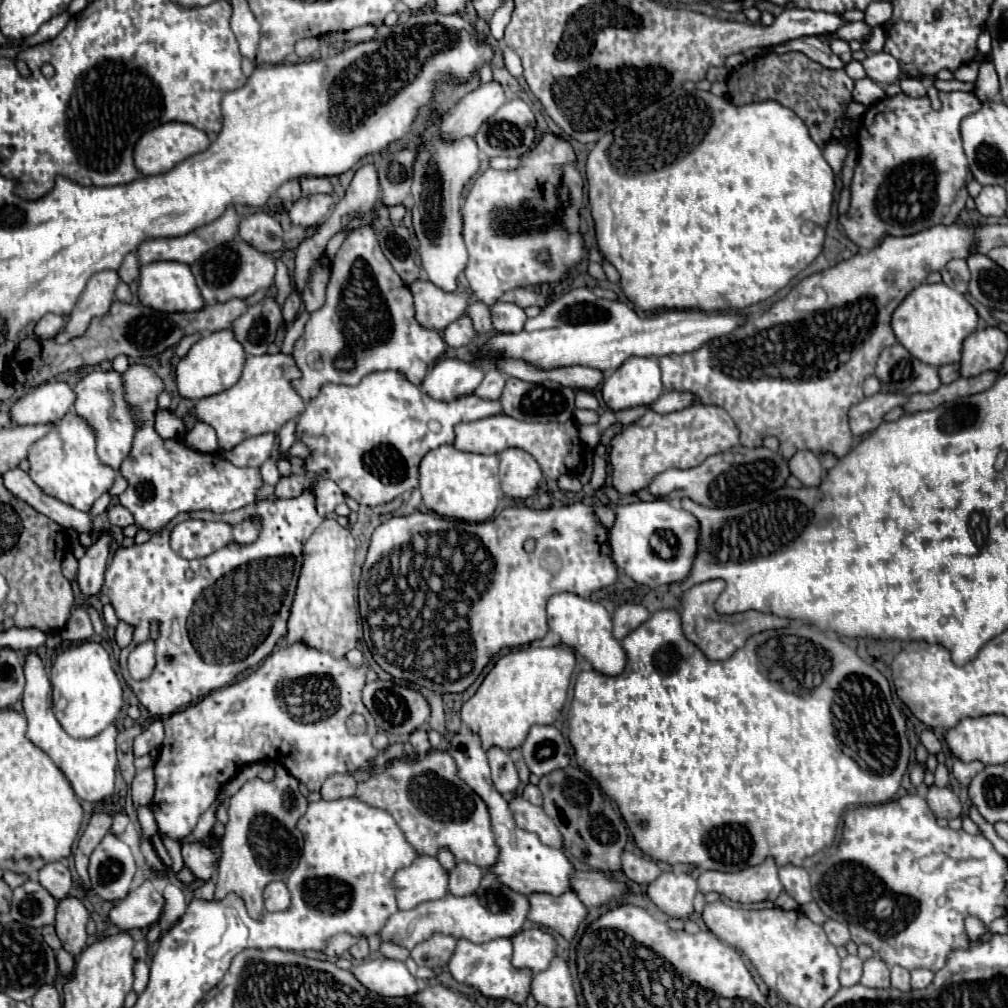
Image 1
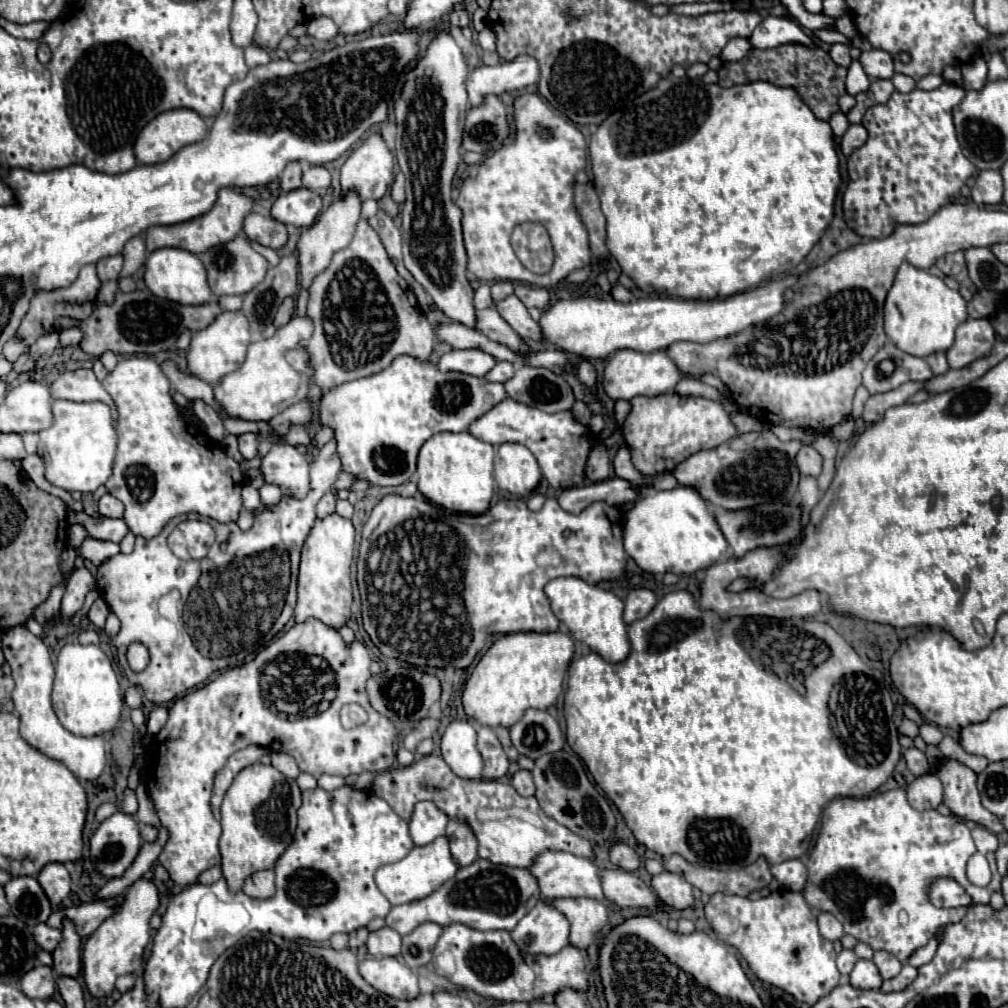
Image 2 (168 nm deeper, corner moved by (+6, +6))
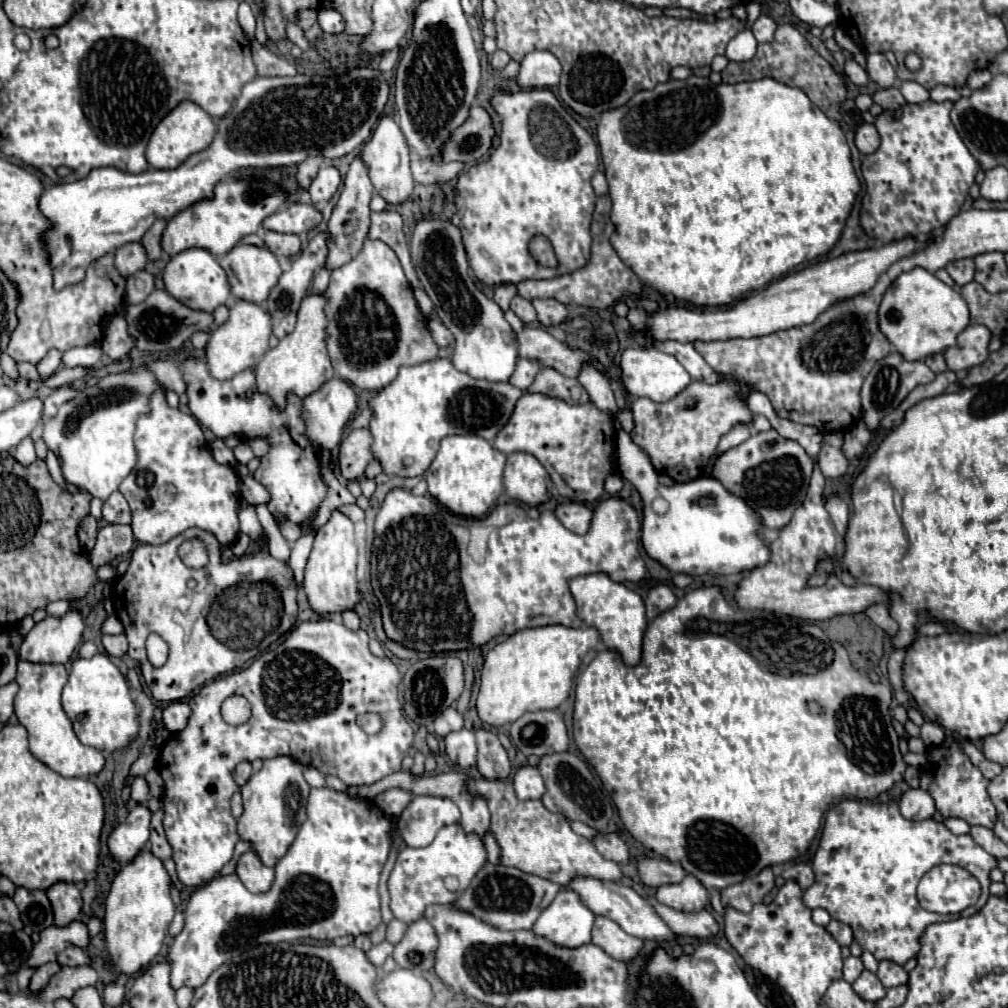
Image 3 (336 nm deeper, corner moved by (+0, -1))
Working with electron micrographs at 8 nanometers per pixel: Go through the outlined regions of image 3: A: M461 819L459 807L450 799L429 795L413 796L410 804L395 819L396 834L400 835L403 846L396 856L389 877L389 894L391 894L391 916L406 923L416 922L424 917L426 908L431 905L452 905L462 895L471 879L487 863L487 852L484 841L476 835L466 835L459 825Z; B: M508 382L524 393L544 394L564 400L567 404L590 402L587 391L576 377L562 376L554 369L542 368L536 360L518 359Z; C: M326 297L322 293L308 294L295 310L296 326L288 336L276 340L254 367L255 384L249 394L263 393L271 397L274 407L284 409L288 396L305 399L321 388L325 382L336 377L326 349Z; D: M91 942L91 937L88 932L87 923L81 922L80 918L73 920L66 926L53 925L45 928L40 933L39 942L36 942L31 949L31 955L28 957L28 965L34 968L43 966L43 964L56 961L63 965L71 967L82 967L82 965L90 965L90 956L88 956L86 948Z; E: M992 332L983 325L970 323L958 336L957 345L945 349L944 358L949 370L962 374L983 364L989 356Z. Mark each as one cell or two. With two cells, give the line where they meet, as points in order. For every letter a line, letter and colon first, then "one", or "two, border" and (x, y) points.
A: two, border (458, 823), (445, 825), (426, 846), (403, 845)
B: two, border (542, 368), (533, 380), (524, 391)
C: one
D: two, border (85, 949), (72, 944), (67, 945), (55, 957), (56, 960)
E: one

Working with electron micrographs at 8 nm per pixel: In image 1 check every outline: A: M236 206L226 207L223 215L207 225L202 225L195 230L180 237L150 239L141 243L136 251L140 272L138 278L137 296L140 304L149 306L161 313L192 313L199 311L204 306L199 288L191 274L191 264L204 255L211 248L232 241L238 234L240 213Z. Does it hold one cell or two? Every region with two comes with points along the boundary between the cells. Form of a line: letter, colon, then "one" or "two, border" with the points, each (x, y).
A: two, border (190, 265), (175, 260), (156, 260), (140, 266)

